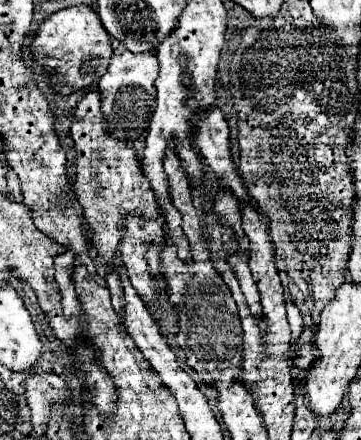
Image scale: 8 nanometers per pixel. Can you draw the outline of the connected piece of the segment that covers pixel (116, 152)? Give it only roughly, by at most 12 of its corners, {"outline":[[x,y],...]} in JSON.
{"outline":[[101,92],[77,104],[75,194],[95,248],[115,254],[131,212],[159,218],[133,142]]}

